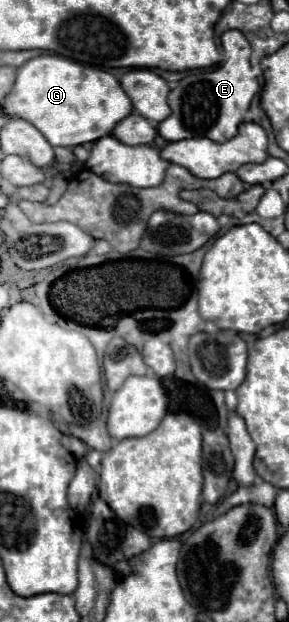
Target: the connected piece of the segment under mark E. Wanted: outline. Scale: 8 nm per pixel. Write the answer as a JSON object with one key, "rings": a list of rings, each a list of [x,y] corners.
{"rings":[[[227,30],[221,36],[221,44],[225,50],[225,60],[219,66],[187,74],[169,92],[171,116],[165,118],[157,128],[159,136],[167,142],[207,136],[209,140],[221,144],[237,134],[237,126],[249,110],[249,104],[259,90],[259,82],[249,64],[251,48],[245,36],[239,30]]]}

